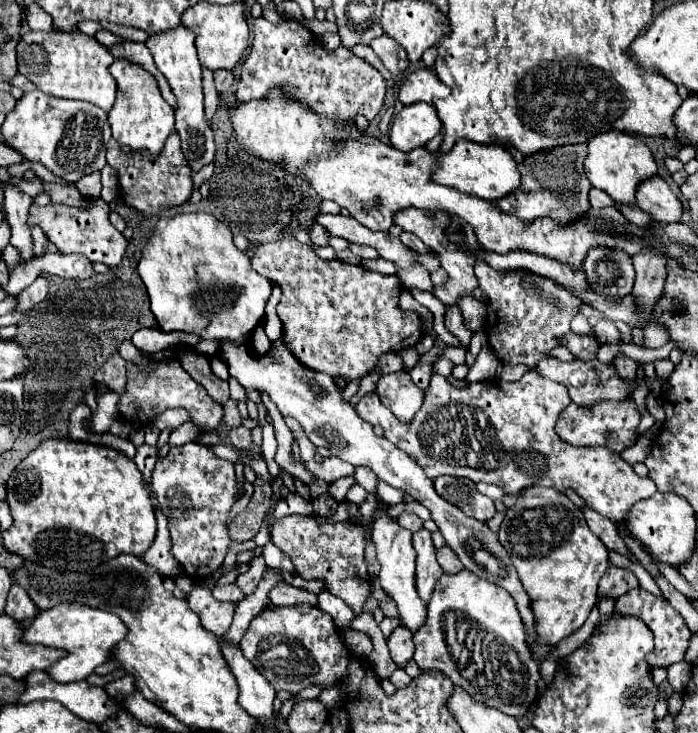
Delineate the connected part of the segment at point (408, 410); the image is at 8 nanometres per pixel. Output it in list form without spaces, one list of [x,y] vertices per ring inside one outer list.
[[[383,374],[377,382],[377,394],[401,422],[409,422],[423,402],[423,390],[409,386],[409,374]]]

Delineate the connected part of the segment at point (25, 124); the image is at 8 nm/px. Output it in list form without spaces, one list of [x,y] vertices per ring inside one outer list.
[[[41,90],[23,94],[17,100],[13,112],[7,114],[1,134],[5,144],[23,154],[25,160],[41,162],[45,168],[67,182],[77,182],[85,174],[99,172],[107,164],[105,150],[107,142],[111,140],[107,112],[81,100],[61,100],[47,96]]]

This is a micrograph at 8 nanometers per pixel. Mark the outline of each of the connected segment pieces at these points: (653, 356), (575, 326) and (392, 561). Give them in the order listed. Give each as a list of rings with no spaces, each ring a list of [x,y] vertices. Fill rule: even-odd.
[[[669,341],[667,344],[657,349],[648,349],[633,343],[619,342],[613,346],[613,358],[621,350],[623,354],[638,363],[654,363],[658,359],[667,358],[673,348],[673,341]]]
[[[581,314],[579,318],[573,318],[573,322],[571,322],[571,330],[573,330],[575,334],[589,334],[589,336],[595,338],[593,328],[589,326],[589,322],[587,322],[587,318],[585,318],[583,314]]]
[[[383,504],[371,526],[373,544],[377,548],[377,560],[381,564],[377,578],[381,582],[381,588],[395,600],[399,608],[401,624],[415,632],[427,618],[427,606],[423,604],[423,600],[417,596],[417,590],[415,590],[415,550],[411,544],[411,532],[405,530],[395,518],[391,518],[387,510],[389,506]]]

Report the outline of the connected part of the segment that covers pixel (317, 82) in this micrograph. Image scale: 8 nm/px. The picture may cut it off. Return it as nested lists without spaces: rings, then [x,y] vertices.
[[[255,18],[251,52],[241,68],[237,100],[247,102],[251,98],[261,98],[275,84],[285,84],[287,92],[295,94],[317,114],[337,120],[353,116],[355,108],[355,112],[365,114],[371,122],[383,108],[387,94],[387,84],[379,70],[357,58],[347,48],[339,46],[337,50],[323,50],[311,32],[297,20],[281,20],[279,24],[271,24],[265,18]]]

